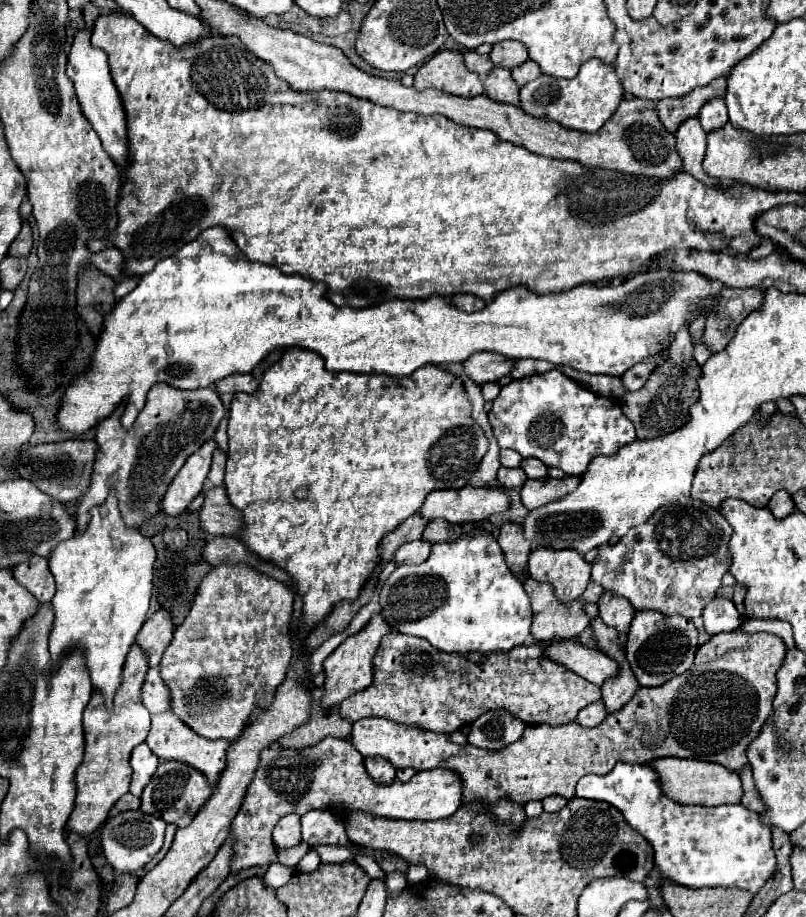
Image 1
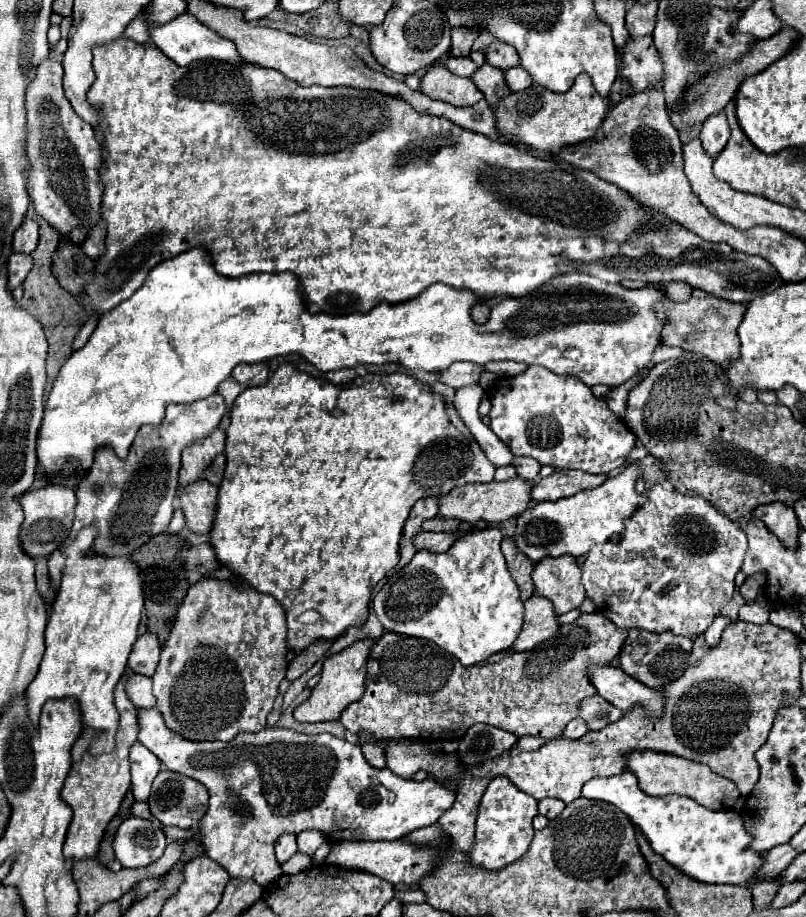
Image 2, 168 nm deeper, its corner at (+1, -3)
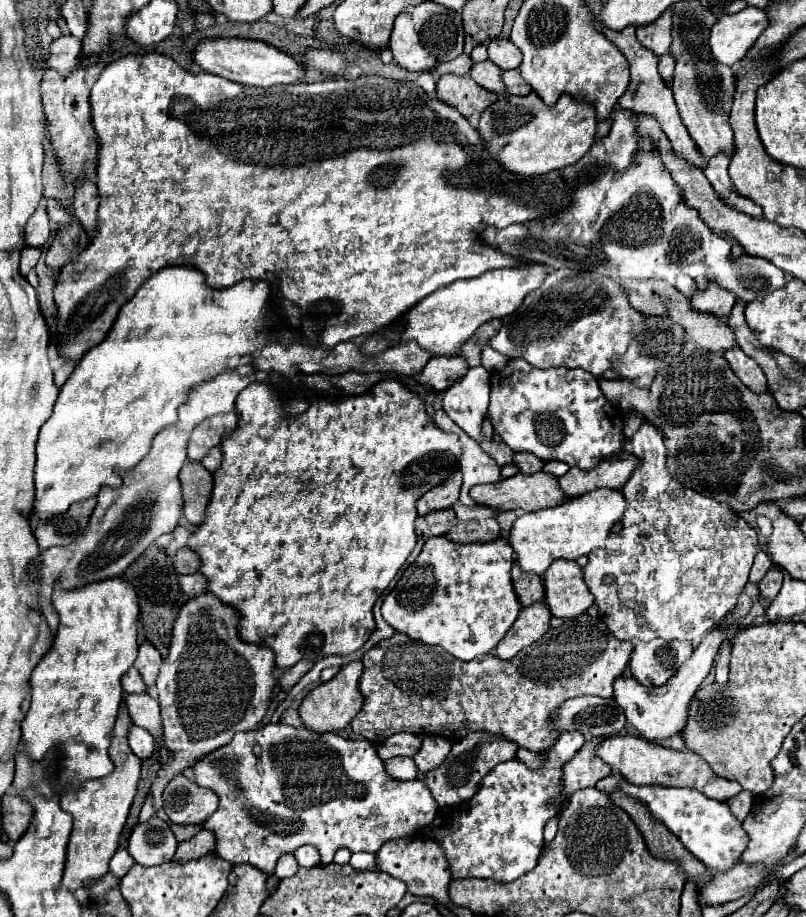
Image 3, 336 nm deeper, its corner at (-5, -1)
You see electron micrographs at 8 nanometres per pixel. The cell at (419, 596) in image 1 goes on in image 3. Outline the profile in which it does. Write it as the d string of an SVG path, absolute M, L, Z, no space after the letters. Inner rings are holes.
M432 536L426 540L416 562L404 570L396 588L386 596L382 604L382 616L396 632L402 632L412 640L442 646L448 654L464 662L474 660L498 646L504 634L512 628L522 608L518 606L518 598L510 582L512 562L514 552L510 550L510 546L506 546L504 538L498 538L490 544L456 544L446 536Z

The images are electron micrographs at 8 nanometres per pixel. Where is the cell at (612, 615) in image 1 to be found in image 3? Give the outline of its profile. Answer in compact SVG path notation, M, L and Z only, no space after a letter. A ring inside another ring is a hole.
M588 614L566 620L560 628L548 630L538 642L506 662L494 654L486 654L472 662L458 662L456 658L450 660L450 654L446 654L442 648L414 642L396 632L392 638L370 648L362 658L364 672L360 676L360 692L364 696L364 704L350 726L356 734L364 736L372 744L380 744L398 732L410 732L418 736L422 736L422 732L436 734L456 742L468 732L488 730L518 744L520 748L528 748L530 752L544 752L558 738L550 730L550 714L554 714L554 710L558 710L558 706L568 698L586 694L612 698L614 680L620 678L628 668L630 654L630 642L618 642L600 618L592 618Z

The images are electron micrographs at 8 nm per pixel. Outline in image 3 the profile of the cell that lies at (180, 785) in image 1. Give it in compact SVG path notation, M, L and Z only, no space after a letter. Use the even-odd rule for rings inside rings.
M178 774L164 790L164 812L172 824L204 824L218 808L218 796Z

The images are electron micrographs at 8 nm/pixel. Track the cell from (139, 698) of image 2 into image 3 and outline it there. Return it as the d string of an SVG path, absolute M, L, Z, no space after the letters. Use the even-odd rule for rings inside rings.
M130 668L124 676L122 676L122 688L126 694L136 694L136 692L146 692L146 684L142 682L140 674L136 668Z

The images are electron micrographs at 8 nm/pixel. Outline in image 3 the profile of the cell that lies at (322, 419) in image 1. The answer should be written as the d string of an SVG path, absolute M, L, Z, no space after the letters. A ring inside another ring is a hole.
M382 380L370 392L362 396L350 396L338 402L324 402L318 398L310 400L310 410L298 414L294 418L286 418L282 408L286 406L286 392L288 386L272 386L254 382L244 388L236 398L236 412L238 412L238 426L220 442L222 448L222 466L214 472L214 490L212 498L206 508L206 518L202 526L188 538L188 548L200 556L198 572L206 576L206 592L220 598L226 606L232 606L238 612L238 634L246 642L268 646L276 656L276 668L284 670L294 666L300 660L316 662L316 658L326 658L330 654L346 656L356 652L376 630L376 622L372 618L372 606L388 588L392 578L398 574L406 558L416 546L416 500L436 486L438 482L446 480L458 468L460 456L460 440L456 434L442 432L426 414L424 402L410 392L398 380Z

